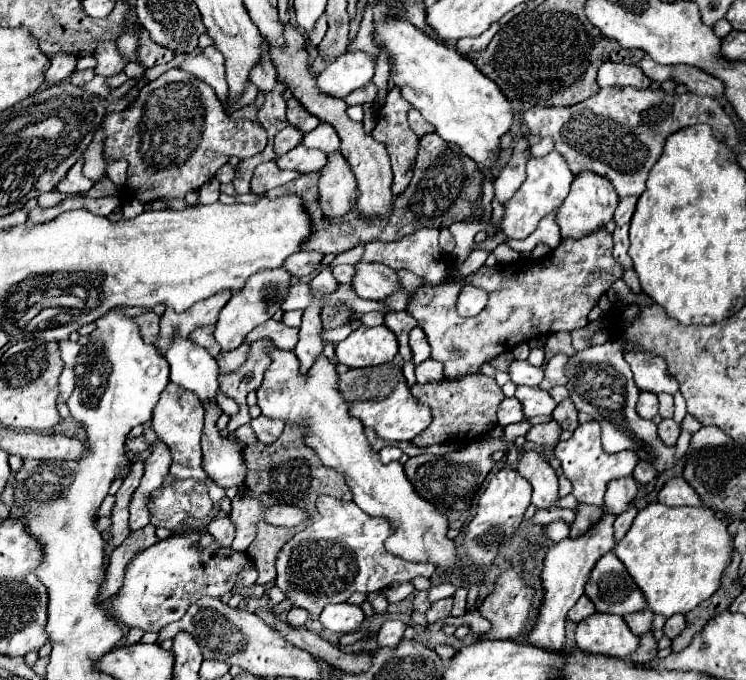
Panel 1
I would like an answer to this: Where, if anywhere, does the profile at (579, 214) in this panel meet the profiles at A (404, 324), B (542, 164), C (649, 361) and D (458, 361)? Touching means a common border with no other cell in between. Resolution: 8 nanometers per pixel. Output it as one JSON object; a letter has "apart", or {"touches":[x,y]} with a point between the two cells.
{"A":"apart","B":{"touches":[567,194]},"C":"apart","D":{"touches":[583,236]}}

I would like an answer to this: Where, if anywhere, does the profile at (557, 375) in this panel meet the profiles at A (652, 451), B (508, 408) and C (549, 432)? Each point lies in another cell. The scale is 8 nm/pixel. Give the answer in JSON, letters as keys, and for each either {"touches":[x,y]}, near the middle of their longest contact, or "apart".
{"A":{"touches":[564,371]},"B":"apart","C":"apart"}

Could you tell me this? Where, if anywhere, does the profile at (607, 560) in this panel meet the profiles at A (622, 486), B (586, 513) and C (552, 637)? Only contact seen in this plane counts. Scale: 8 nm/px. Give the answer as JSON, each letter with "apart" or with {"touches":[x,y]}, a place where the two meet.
{"A":"apart","B":"apart","C":{"touches":[593,568]}}

